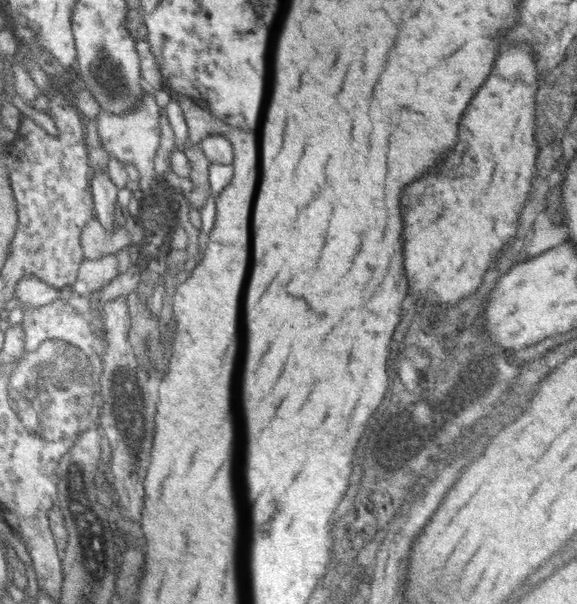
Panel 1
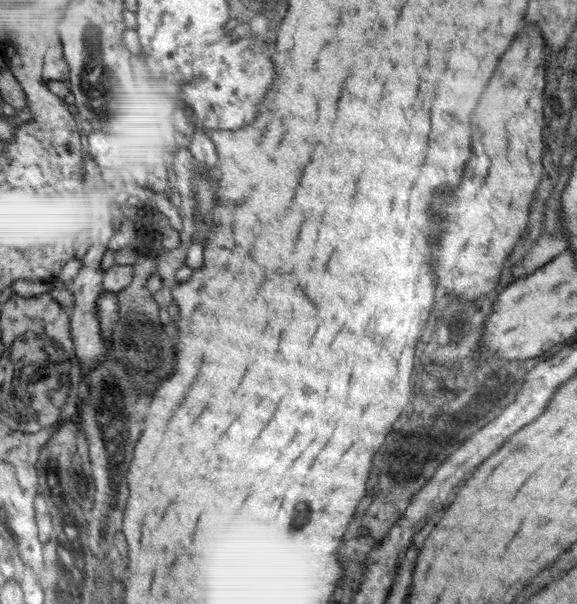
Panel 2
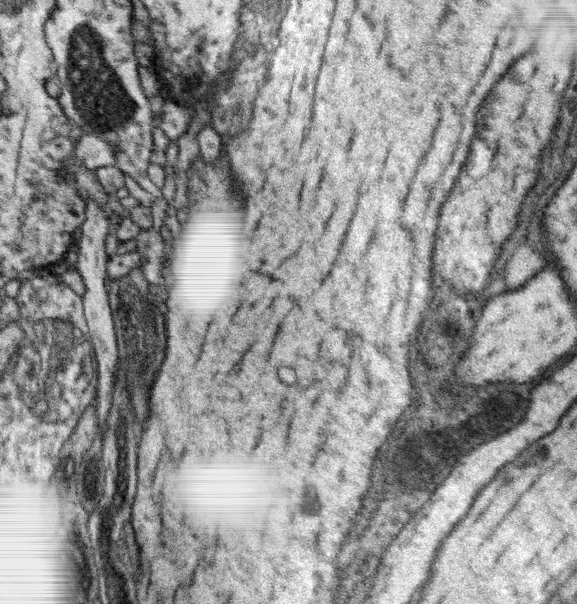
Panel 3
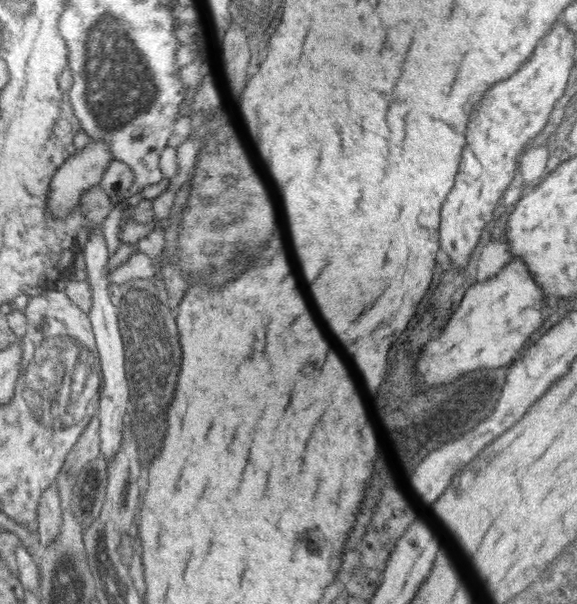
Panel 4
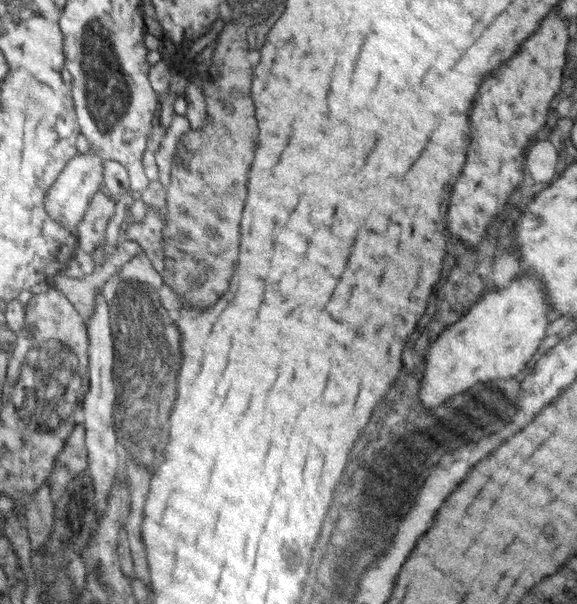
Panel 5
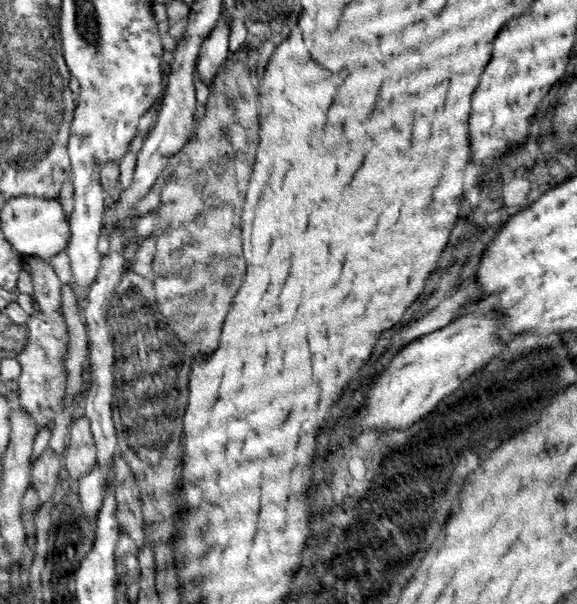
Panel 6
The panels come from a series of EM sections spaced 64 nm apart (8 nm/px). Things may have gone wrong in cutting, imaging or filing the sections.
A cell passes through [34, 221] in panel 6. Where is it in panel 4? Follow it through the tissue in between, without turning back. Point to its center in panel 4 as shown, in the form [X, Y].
[84, 171]

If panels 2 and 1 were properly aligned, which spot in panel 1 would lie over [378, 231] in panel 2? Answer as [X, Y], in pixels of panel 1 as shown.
[360, 230]

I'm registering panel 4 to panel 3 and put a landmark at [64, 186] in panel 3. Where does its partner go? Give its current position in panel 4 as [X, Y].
[66, 196]

